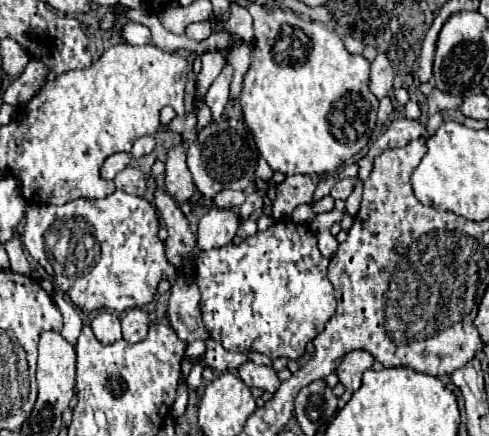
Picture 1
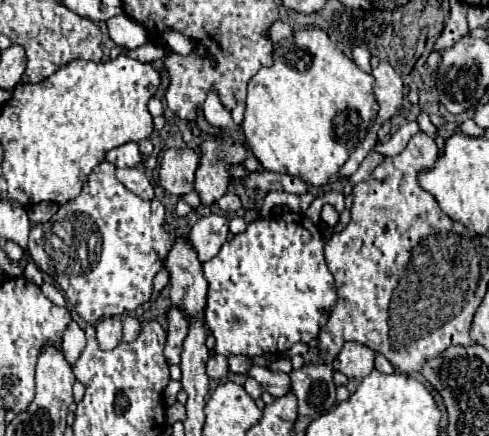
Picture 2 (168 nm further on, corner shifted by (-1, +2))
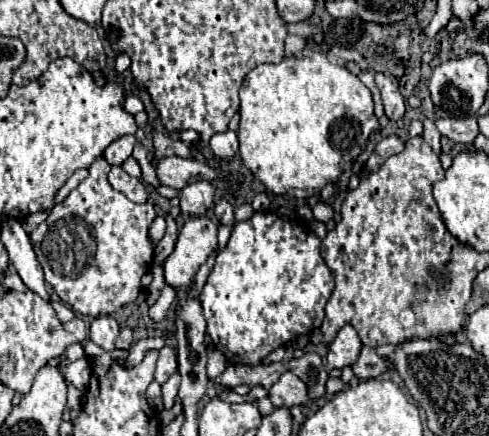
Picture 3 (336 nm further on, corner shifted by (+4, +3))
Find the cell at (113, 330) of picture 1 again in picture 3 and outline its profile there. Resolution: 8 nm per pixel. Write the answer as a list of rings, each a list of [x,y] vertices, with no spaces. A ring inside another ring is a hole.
[[[100,316],[90,324],[90,340],[104,350],[114,350],[118,330],[120,326],[114,316]]]

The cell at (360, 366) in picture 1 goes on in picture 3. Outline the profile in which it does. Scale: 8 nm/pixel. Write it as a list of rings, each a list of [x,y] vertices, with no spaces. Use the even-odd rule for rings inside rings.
[[[344,326],[334,342],[330,344],[327,353],[326,370],[330,372],[332,368],[344,368],[344,366],[354,366],[362,350],[362,342],[352,326]]]

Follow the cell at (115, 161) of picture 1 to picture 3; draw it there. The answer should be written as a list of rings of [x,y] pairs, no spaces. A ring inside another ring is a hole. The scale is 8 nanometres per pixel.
[[[124,135],[118,140],[114,140],[106,150],[104,150],[104,158],[108,160],[108,164],[122,164],[126,158],[132,156],[132,148],[136,144],[134,135]]]

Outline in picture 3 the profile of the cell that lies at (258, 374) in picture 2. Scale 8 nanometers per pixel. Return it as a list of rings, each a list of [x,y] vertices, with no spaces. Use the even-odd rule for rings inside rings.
[[[284,372],[278,378],[278,382],[272,384],[268,398],[272,400],[274,406],[286,406],[286,408],[292,408],[298,404],[308,404],[306,386],[292,372]]]

